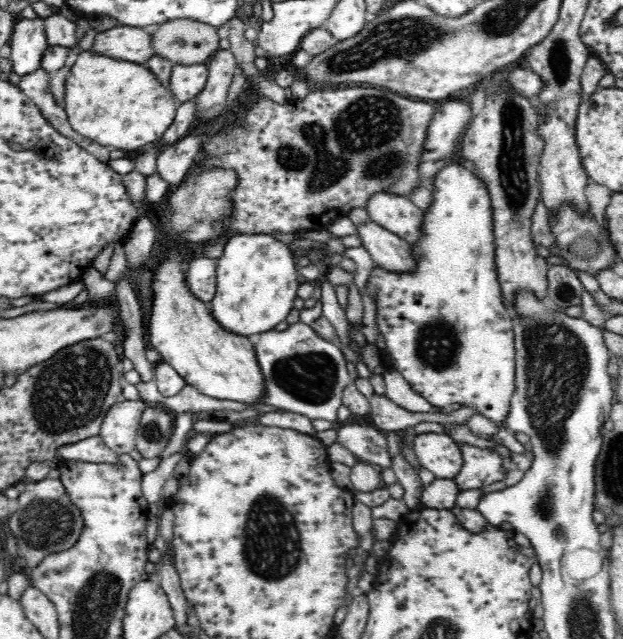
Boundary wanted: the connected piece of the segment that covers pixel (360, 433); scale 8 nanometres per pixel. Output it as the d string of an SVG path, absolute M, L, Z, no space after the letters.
M350 423L338 431L338 441L343 443L363 463L379 468L393 468L393 456L389 451L387 434L372 424Z

